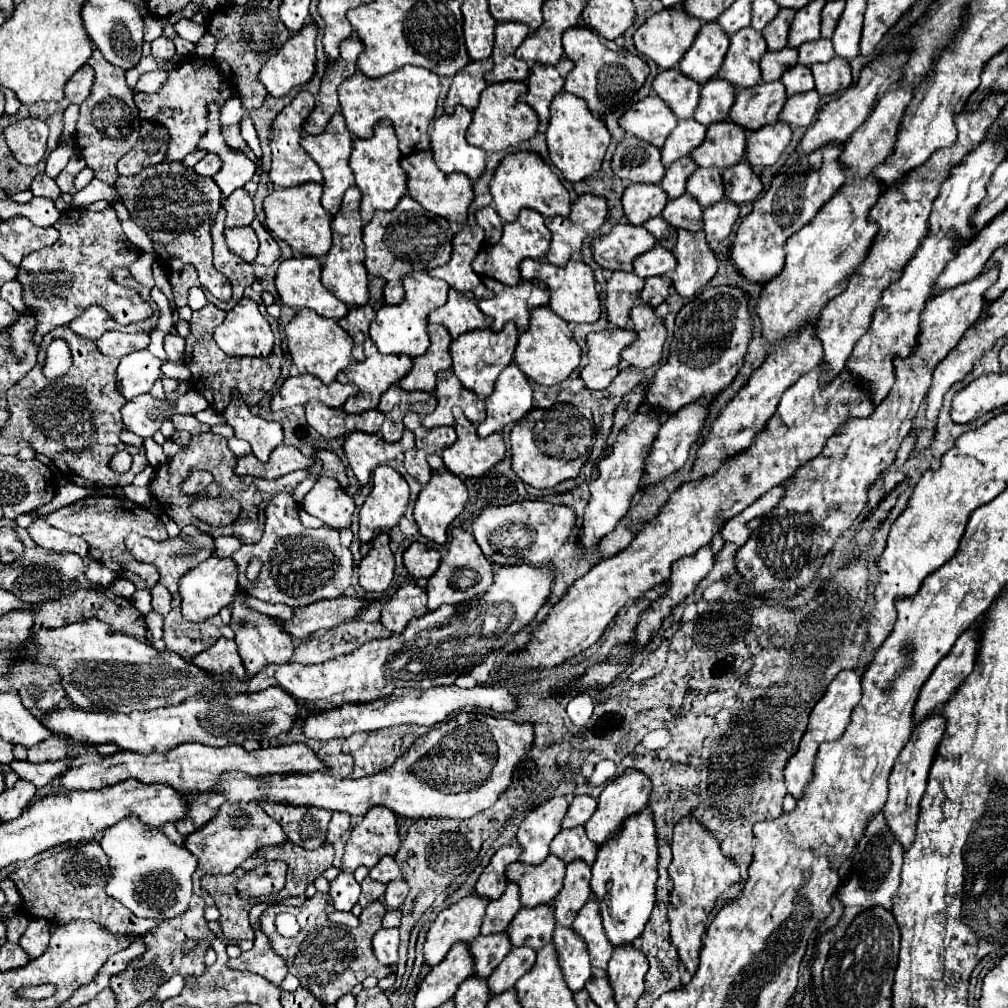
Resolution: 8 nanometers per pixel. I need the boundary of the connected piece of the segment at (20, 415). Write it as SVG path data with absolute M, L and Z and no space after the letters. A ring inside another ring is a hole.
M58 326L52 332L48 332L40 344L40 362L38 366L24 376L14 388L8 392L8 410L10 420L2 428L4 436L20 436L30 442L30 446L48 456L58 470L64 472L64 476L80 486L126 486L134 480L136 474L140 474L146 466L146 456L142 454L142 448L130 448L134 462L132 468L126 474L116 476L108 468L108 460L116 450L128 448L124 442L120 442L118 434L124 430L120 408L126 404L124 396L116 388L116 366L118 358L104 356L92 340L86 340L70 330L70 326ZM52 338L66 338L74 364L68 370L68 374L60 380L46 380L44 376L38 376L44 366L44 354Z

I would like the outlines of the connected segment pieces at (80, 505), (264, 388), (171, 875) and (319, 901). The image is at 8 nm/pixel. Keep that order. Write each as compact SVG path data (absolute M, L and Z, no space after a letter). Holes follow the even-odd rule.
M88 496L72 506L66 506L62 510L56 510L46 516L46 522L56 526L58 530L66 530L70 534L80 534L88 546L90 556L96 562L102 562L114 572L122 572L122 550L124 550L124 536L128 532L138 532L142 536L148 536L156 542L166 540L166 528L158 520L156 514L152 514L148 508L142 508L128 498L102 498L102 496Z
M206 304L202 310L192 312L190 334L186 336L186 352L184 352L184 364L192 372L192 378L190 378L192 388L198 390L210 402L210 406L218 412L222 412L230 404L232 392L240 392L240 396L246 400L248 406L258 404L274 388L276 380L280 378L280 362L282 362L280 338L276 340L274 350L266 360L256 360L248 356L246 358L226 356L212 340L212 332L222 322L224 316L226 312L214 304Z
M122 820L122 824L114 824L114 828L106 830L100 838L100 846L110 860L110 878L104 886L110 898L122 902L136 916L152 920L170 920L188 910L192 872L198 862L192 852L178 848L162 832L142 828L138 820Z
M314 894L308 898L302 906L282 906L282 904L270 904L262 918L262 932L268 936L274 952L284 958L288 964L288 972L294 974L304 988L310 988L310 992L322 1002L322 1004L336 1004L338 998L348 994L356 984L360 984L366 976L384 978L392 972L390 966L382 966L374 952L372 952L372 936L382 928L382 916L386 908L382 902L374 902L366 906L360 914L360 926L348 928L342 924L336 924L328 918L328 898L324 894ZM280 912L290 912L296 916L300 924L300 932L294 938L284 938L276 932L276 916Z

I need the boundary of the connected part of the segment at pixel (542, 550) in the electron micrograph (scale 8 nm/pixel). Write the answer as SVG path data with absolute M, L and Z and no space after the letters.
M516 502L498 508L484 508L472 524L472 534L490 562L502 566L522 562L540 568L552 562L554 554L572 534L574 524L576 512L568 506L550 502Z

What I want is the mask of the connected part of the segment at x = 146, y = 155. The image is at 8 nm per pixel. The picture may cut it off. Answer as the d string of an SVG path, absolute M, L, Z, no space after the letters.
M142 120L138 142L118 160L120 176L132 176L150 164L162 162L166 158L166 150L168 150L168 128L164 124L160 126L158 122Z

